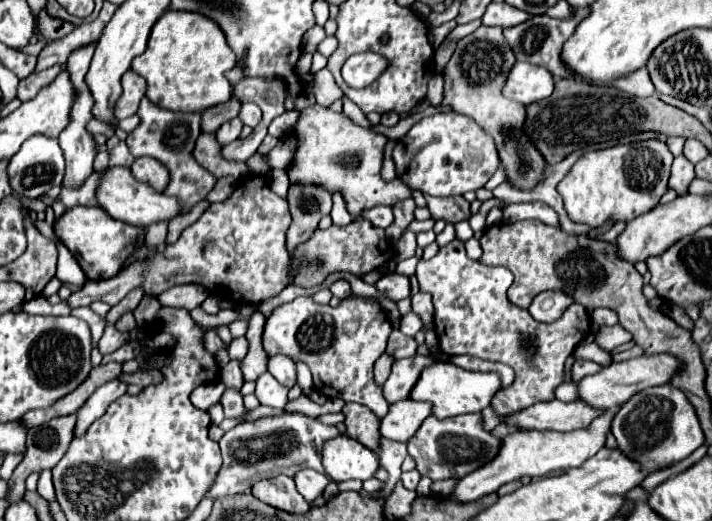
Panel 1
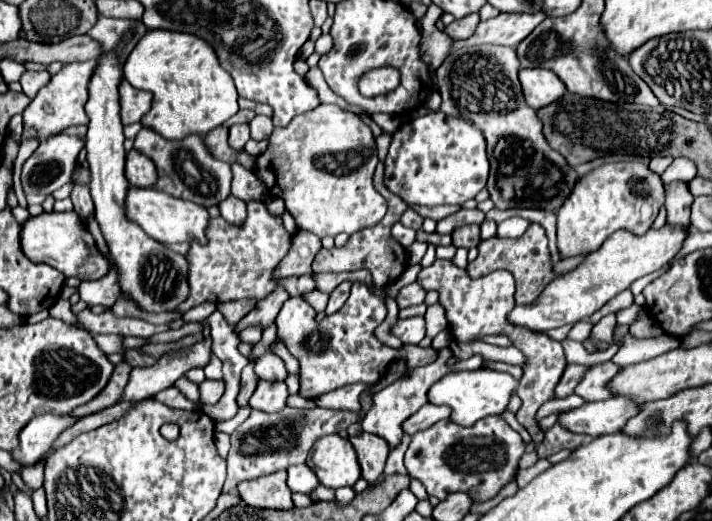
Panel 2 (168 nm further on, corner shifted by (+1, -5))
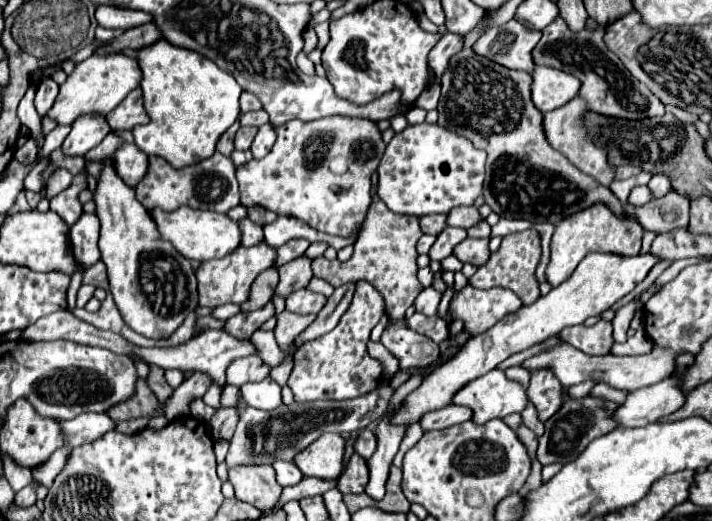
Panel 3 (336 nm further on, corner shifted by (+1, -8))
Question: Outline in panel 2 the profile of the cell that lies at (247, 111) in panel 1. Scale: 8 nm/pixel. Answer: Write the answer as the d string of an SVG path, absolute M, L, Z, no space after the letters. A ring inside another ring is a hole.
M256 115L256 117L250 121L252 139L256 139L256 141L270 137L272 129L274 129L274 127L272 127L272 119L270 119L270 117L264 117L264 115Z

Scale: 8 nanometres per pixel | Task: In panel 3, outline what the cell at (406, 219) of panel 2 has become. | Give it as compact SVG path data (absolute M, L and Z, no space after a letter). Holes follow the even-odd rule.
M430 214L420 218L420 226L424 234L434 234L438 236L446 228L446 216L444 214Z

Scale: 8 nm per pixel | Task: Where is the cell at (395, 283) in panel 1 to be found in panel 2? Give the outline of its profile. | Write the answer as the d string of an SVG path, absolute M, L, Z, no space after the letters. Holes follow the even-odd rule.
M410 283L400 289L400 293L396 295L396 303L400 309L404 309L410 305L420 305L424 301L424 297L426 297L426 291L418 283Z

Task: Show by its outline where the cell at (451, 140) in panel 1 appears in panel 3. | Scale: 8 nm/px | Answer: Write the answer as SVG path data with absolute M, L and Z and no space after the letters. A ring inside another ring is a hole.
M426 122L418 126L408 126L406 130L396 134L392 142L386 146L386 152L378 166L376 194L396 214L410 214L410 216L448 214L456 206L472 206L474 200L482 194L484 162L486 162L486 154L482 150L476 150L470 142L466 142L466 138L458 136L452 130L440 128L438 124L426 124Z

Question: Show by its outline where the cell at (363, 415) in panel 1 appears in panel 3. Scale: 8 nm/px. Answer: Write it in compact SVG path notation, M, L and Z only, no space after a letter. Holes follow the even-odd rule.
M354 454L350 458L348 468L344 470L342 478L338 480L336 488L342 494L362 494L366 484L368 484L368 466L366 466L366 460L360 458L358 454Z

